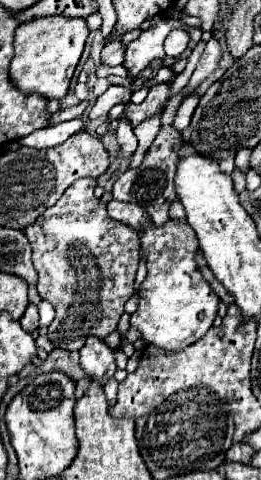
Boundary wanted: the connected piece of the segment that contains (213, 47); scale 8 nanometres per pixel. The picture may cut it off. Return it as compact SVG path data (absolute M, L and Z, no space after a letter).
M212 38L212 40L206 44L206 50L204 50L204 54L202 54L202 58L200 58L200 62L198 62L198 66L196 66L196 70L194 70L188 86L186 86L184 90L192 90L192 88L196 88L204 78L208 78L208 76L218 68L220 56L222 56L220 44L218 44L218 40Z

